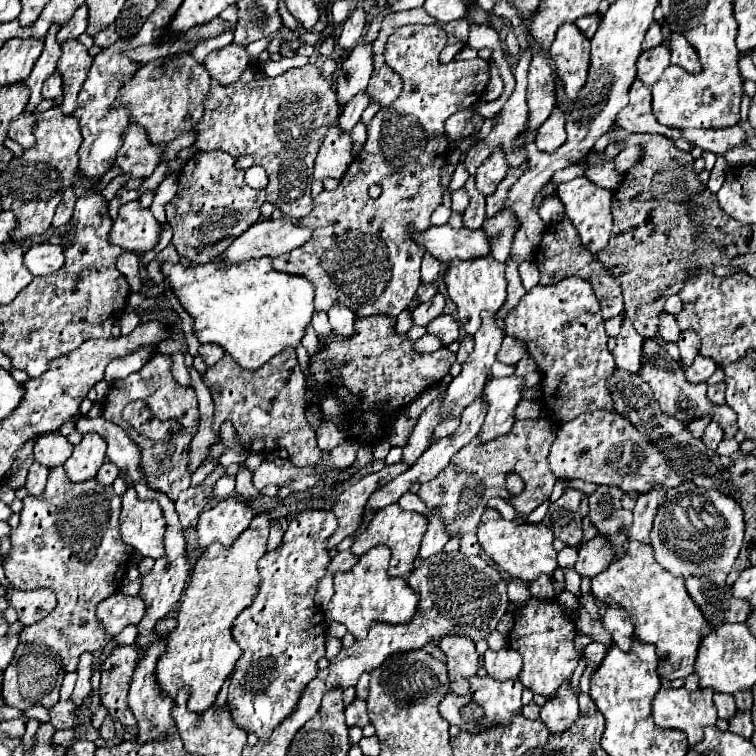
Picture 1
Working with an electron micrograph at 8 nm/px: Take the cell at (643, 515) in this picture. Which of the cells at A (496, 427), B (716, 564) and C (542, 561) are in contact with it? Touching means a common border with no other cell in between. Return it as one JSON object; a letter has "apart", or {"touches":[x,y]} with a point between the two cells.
{"A":"apart","B":{"touches":[655,515]},"C":"apart"}

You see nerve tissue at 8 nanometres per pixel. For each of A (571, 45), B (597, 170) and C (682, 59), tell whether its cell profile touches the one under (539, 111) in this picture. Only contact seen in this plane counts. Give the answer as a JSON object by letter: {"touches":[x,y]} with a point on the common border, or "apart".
{"A":{"touches":[552,66]},"B":"apart","C":"apart"}

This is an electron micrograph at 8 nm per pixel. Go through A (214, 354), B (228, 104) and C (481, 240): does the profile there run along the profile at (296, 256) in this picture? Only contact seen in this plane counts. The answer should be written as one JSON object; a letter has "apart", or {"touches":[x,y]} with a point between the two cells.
{"A":"apart","B":{"touches":[308,214]},"C":{"touches":[419,241]}}

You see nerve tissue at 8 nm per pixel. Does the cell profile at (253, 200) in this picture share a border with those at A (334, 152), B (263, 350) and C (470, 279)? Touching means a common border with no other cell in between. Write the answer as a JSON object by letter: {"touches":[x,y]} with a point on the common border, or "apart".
{"A":"apart","B":{"touches":[200,263]},"C":"apart"}

